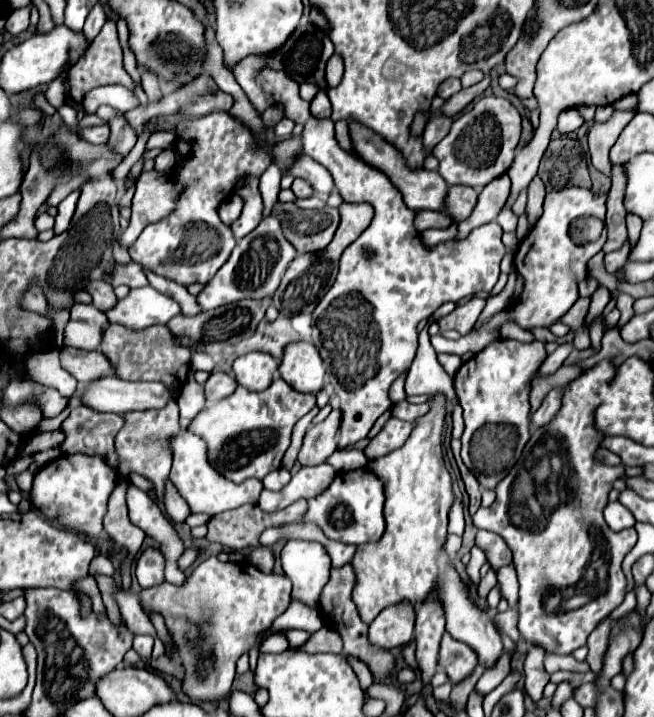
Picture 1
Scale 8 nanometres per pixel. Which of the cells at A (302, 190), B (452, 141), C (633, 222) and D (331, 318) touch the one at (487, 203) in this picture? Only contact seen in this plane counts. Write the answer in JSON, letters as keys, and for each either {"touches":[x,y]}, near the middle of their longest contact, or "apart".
{"A":"apart","B":{"touches":[493,179]},"C":"apart","D":{"touches":[474,228]}}

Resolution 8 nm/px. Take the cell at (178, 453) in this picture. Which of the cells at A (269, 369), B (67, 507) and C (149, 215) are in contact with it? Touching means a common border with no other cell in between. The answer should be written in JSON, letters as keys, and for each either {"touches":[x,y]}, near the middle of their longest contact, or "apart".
{"A":"apart","B":"apart","C":"apart"}

